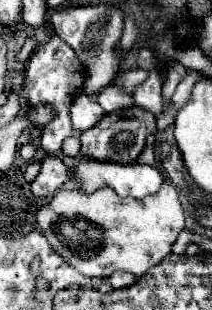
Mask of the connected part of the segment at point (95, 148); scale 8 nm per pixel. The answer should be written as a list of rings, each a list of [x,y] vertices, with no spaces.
[[[136,105],[126,107],[126,109],[118,109],[112,113],[106,113],[94,127],[90,127],[88,131],[80,133],[80,155],[92,157],[96,161],[112,161],[112,163],[134,163],[138,159],[138,155],[144,149],[146,137],[150,133],[156,133],[156,117]]]

